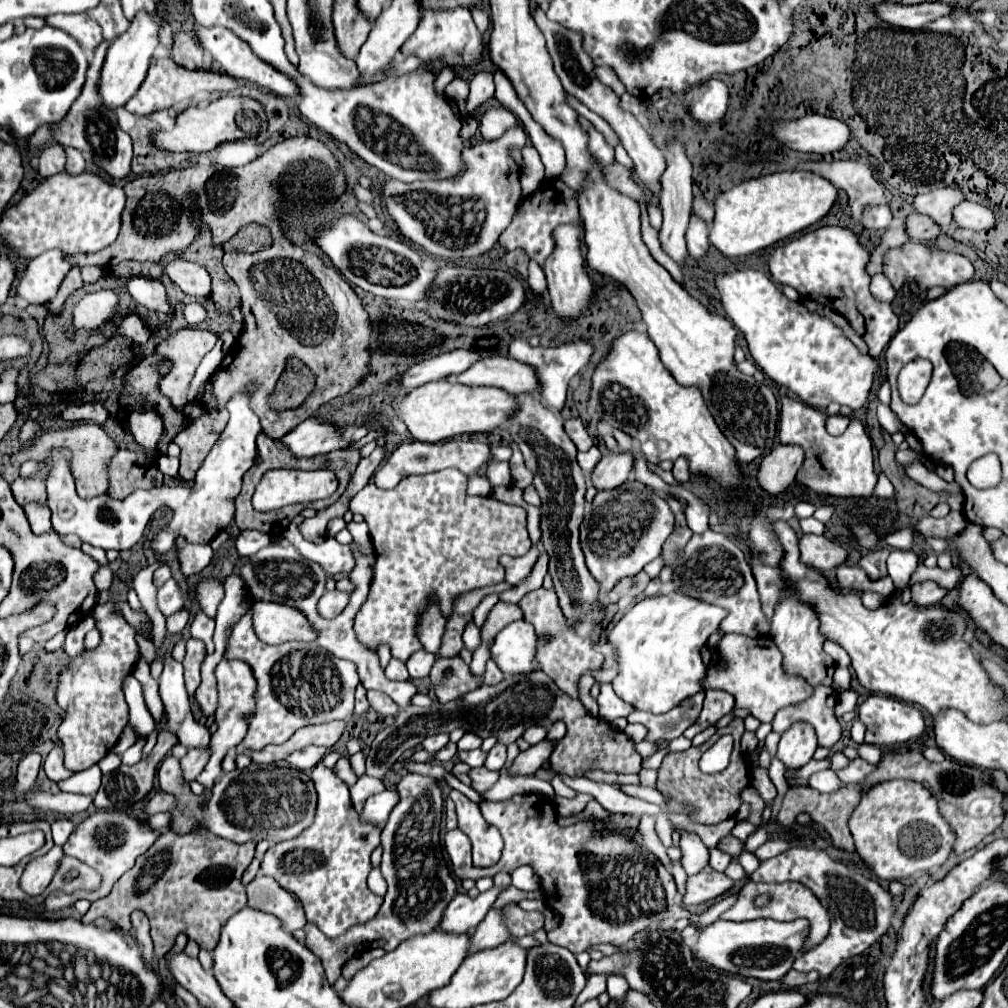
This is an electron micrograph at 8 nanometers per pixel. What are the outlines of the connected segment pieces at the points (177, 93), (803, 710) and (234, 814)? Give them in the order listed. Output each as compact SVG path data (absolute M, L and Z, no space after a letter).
M154 59L144 83L136 91L136 95L126 103L126 109L136 115L150 115L152 111L158 109L168 109L174 103L180 103L184 99L194 97L198 91L232 91L236 89L236 81L224 73L206 73L204 69L200 71L188 71L180 65L176 65L172 59Z
M818 685L808 699L780 709L772 721L772 727L774 731L784 733L794 721L808 721L816 729L818 745L832 747L842 735L842 727L834 717L836 699L838 693L832 687Z
M166 755L158 769L160 789L172 793L177 799L176 809L172 811L172 827L178 833L190 833L196 829L196 825L204 825L214 835L234 843L266 839L274 845L300 835L302 829L308 829L314 821L318 799L314 781L304 771L278 767L274 763L252 763L246 769L234 769L232 773L228 773L228 793L224 791L224 787L220 791L220 787L216 785L218 793L214 795L212 791L210 797L206 797L206 805L202 807L202 797L194 797L190 793L190 783L182 779L182 771L178 769L180 763L172 755Z

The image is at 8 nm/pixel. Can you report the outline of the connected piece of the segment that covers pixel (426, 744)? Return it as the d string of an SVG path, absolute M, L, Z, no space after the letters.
M442 733L442 735L432 735L432 737L426 737L426 739L422 741L422 749L434 755L434 753L438 753L448 741L450 741L450 739L448 739L448 735L444 735L444 733Z

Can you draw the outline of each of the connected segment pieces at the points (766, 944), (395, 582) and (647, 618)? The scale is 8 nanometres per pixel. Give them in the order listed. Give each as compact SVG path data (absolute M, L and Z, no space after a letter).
M718 919L708 927L700 929L698 941L692 949L698 961L704 961L720 971L738 975L738 977L754 977L762 981L780 979L788 973L794 959L800 957L802 941L808 935L808 921L774 921L774 919L756 919L756 921L724 921Z
M444 469L430 475L410 475L394 489L380 489L374 485L374 481L370 481L350 501L352 513L362 513L364 521L368 523L376 557L372 565L370 593L354 619L358 641L368 649L376 651L380 643L386 643L390 645L392 657L406 663L414 651L422 649L416 637L416 621L418 613L422 613L428 605L430 593L438 593L442 615L446 617L446 613L450 613L454 593L504 581L504 567L498 561L500 555L520 557L528 553L530 537L526 531L526 511L516 505L500 503L494 497L470 497L466 495L466 483L468 477L458 473L458 469Z
M682 593L638 601L608 635L608 643L616 647L618 661L618 675L612 679L616 695L640 711L668 713L686 697L704 691L702 679L708 667L700 657L700 649L718 631L724 615L724 609L694 601Z

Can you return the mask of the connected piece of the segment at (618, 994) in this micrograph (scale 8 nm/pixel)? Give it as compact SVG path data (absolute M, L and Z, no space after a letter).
M618 973L608 975L608 995L610 995L610 999L616 999L618 1003L622 1003L626 991L628 991L628 983L622 975L618 975Z

